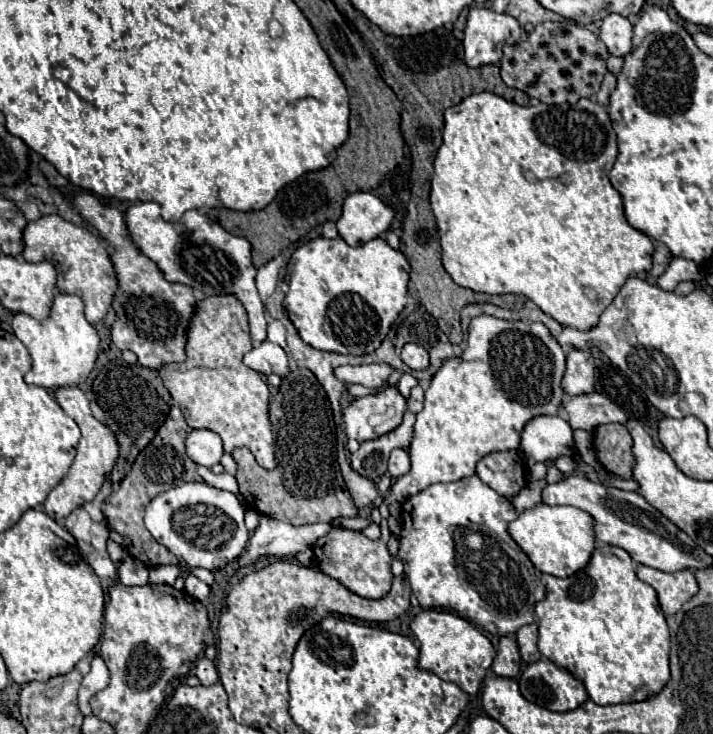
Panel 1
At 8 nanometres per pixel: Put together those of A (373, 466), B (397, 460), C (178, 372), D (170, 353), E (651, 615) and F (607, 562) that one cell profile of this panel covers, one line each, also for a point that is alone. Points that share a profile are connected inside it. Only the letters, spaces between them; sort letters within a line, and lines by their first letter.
A
B
C
D
E F

